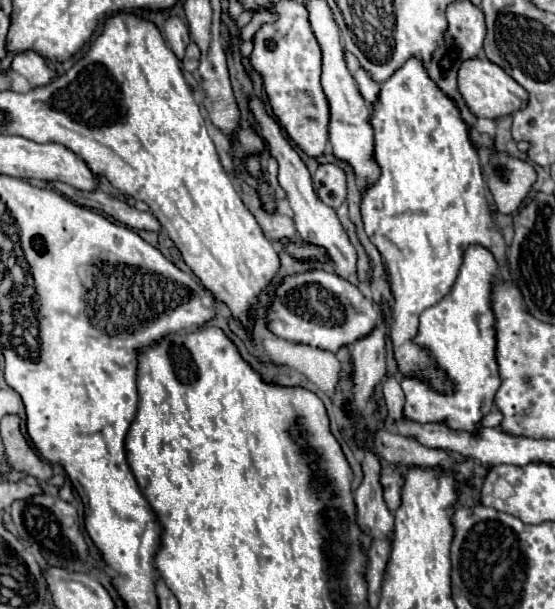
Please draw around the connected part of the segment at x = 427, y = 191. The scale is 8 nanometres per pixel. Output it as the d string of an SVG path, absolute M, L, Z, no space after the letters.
M412 56L386 82L380 84L378 98L370 104L370 126L374 128L374 162L380 168L380 176L374 184L362 190L360 214L370 242L378 248L390 272L394 296L394 326L390 328L390 338L394 344L394 356L404 376L422 376L438 392L448 392L450 382L446 376L434 366L430 354L412 342L418 328L418 314L450 292L462 264L462 254L470 244L486 246L500 264L504 262L506 244L498 230L490 230L492 216L486 202L480 158L470 142L470 128L462 122L458 104L452 98L446 98L446 94L430 82L430 76L418 56Z

